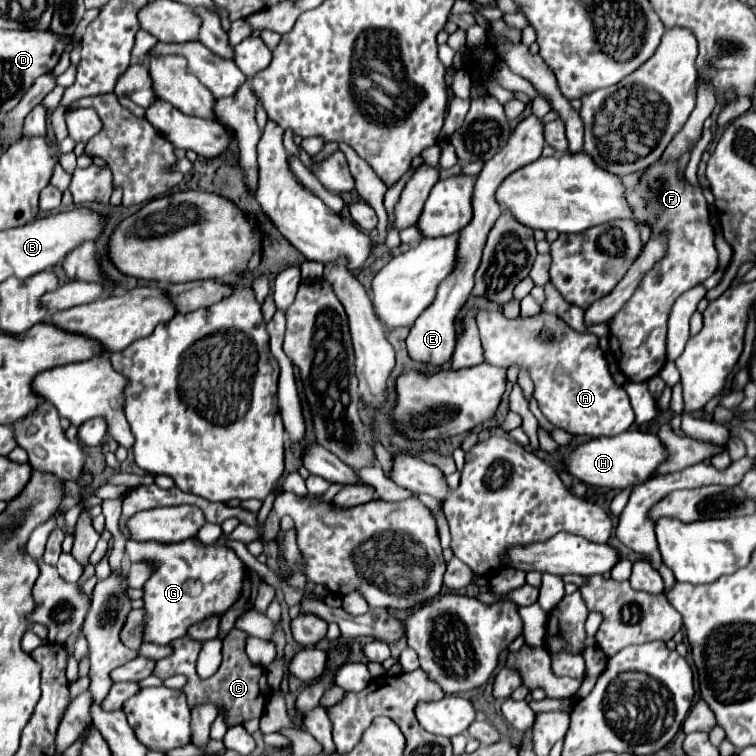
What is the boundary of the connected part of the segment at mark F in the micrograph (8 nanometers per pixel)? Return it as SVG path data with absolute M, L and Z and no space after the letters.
M657 160L651 166L647 166L639 176L639 186L627 194L627 202L633 206L633 220L637 224L645 224L651 230L651 236L665 234L667 236L667 252L661 260L655 262L653 270L649 270L633 296L627 300L627 304L607 322L609 326L609 346L611 352L619 364L619 370L625 374L627 380L643 382L659 374L665 358L665 342L667 342L667 318L671 312L673 302L689 288L705 282L715 270L717 270L717 250L713 246L713 226L709 222L709 206L703 196L701 188L691 186L691 182L683 176L679 170L677 160Z

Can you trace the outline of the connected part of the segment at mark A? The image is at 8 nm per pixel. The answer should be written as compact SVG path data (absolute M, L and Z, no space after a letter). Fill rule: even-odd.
M479 312L477 326L483 342L485 362L509 368L513 362L527 368L535 384L535 398L543 416L573 436L617 436L635 424L627 392L611 378L607 360L595 334L571 330L553 314L507 320L503 312Z

